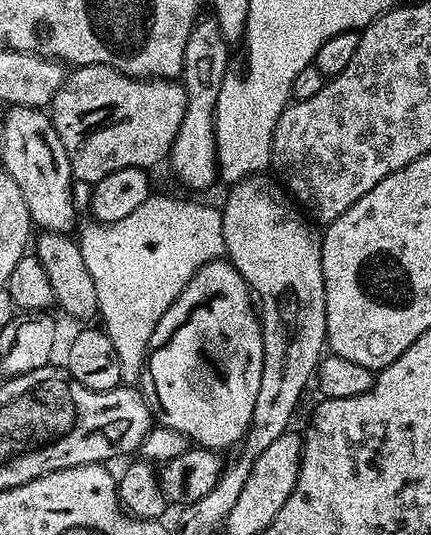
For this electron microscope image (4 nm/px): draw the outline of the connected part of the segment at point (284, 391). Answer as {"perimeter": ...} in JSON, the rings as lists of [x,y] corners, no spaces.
{"perimeter":[[[258,174],[251,176],[247,179],[238,181],[232,185],[228,191],[229,194],[225,200],[225,204],[221,206],[221,217],[223,218],[223,238],[225,244],[226,255],[229,262],[235,265],[236,269],[239,270],[240,276],[244,278],[245,283],[254,292],[259,303],[259,319],[262,323],[261,332],[264,335],[263,346],[263,373],[260,378],[258,397],[255,398],[254,409],[252,410],[252,420],[249,423],[249,431],[246,432],[244,439],[238,447],[239,454],[235,461],[230,461],[226,465],[226,470],[229,472],[229,476],[245,476],[248,477],[251,474],[251,469],[255,464],[255,460],[259,458],[263,451],[267,450],[267,447],[271,446],[275,439],[282,436],[283,433],[290,429],[290,424],[293,414],[297,408],[297,404],[309,382],[312,381],[313,375],[316,373],[317,365],[319,365],[324,348],[326,347],[327,341],[325,339],[326,334],[326,290],[325,283],[323,282],[322,276],[322,248],[321,248],[321,236],[319,232],[315,232],[315,227],[309,220],[308,217],[300,210],[300,207],[294,202],[293,198],[284,190],[284,187],[267,178],[268,175]]]}

